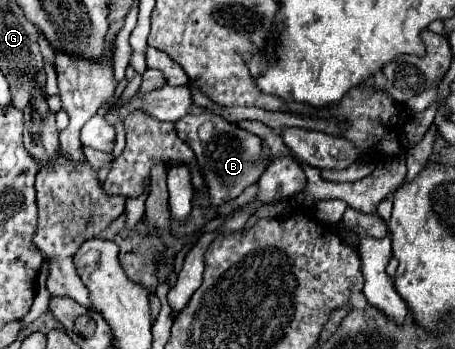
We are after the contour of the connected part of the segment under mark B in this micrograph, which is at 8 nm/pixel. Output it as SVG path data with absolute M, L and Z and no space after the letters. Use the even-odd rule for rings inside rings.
M199 113L199 115L185 115L181 119L177 119L175 123L175 133L177 137L181 137L181 141L185 141L193 153L197 155L197 163L201 165L205 183L209 187L209 195L211 195L211 209L205 211L207 217L213 217L217 207L225 201L231 201L235 197L239 197L243 193L245 187L253 185L259 181L259 175L265 171L265 157L261 151L261 139L237 125L229 125L225 123L221 117L213 115L213 113ZM203 123L211 123L213 125L213 133L207 141L203 141L199 137L199 127Z

